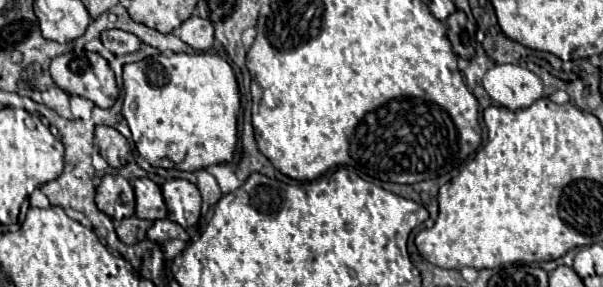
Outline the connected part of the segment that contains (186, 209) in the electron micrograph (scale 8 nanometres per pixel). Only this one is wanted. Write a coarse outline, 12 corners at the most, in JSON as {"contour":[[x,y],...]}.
{"contour":[[187,179],[165,181],[167,217],[191,227],[201,215],[201,193]]}

